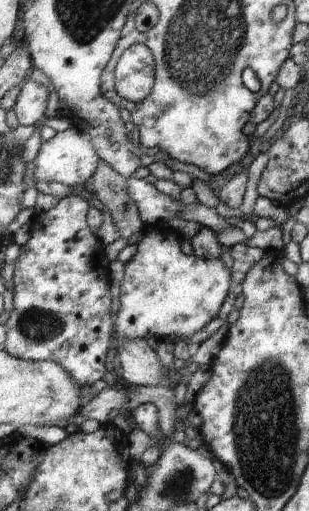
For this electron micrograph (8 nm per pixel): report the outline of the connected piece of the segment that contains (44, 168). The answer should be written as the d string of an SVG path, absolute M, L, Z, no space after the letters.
M71 125L42 144L35 159L34 181L60 182L66 187L82 186L88 184L88 179L94 175L98 160L98 154L87 136Z

